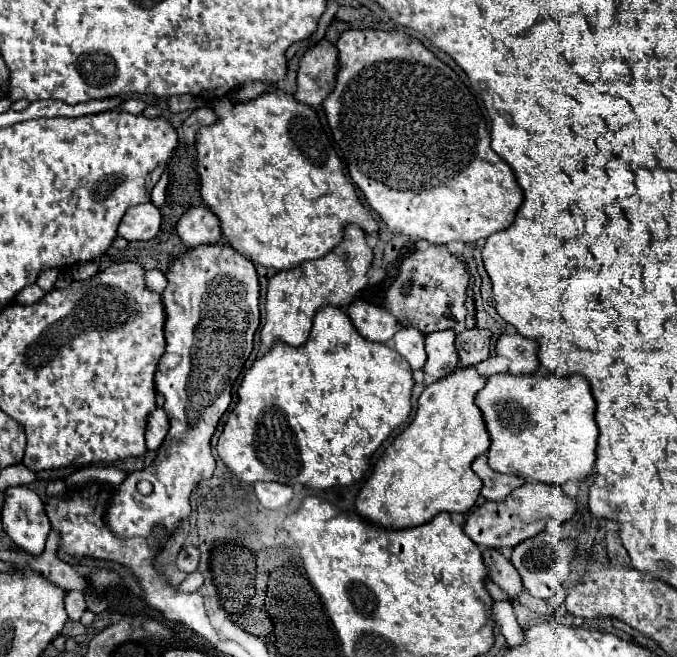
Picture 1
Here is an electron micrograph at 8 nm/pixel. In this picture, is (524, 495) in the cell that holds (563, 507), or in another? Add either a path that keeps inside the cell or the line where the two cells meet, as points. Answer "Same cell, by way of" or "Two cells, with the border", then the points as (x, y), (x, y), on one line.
Same cell, by way of (549, 499)

